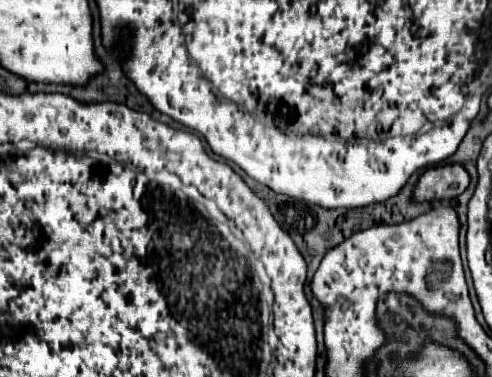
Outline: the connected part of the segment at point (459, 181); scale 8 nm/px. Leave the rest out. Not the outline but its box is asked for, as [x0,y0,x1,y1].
[415,164,471,200]

